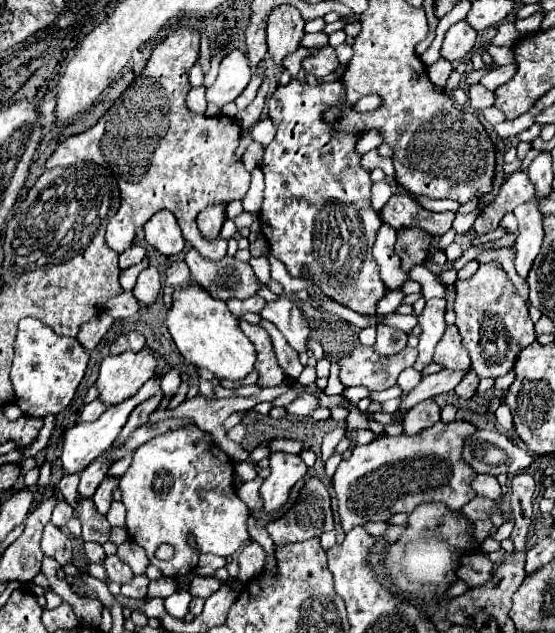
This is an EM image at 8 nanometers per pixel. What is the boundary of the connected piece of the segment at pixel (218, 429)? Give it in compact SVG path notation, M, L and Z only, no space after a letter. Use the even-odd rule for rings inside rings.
M284 381L282 385L278 385L278 387L270 387L270 389L262 389L260 393L256 393L256 395L250 395L250 397L230 397L230 399L208 399L208 397L204 397L204 395L196 395L196 397L192 397L192 399L186 399L184 403L180 403L178 407L174 407L174 409L168 409L168 407L160 407L160 409L156 409L156 411L152 411L150 415L148 415L148 423L158 423L158 421L164 421L164 419L174 419L174 417L178 417L178 419L192 419L194 421L194 425L198 425L202 431L206 431L206 433L210 433L212 437L214 437L214 443L232 459L232 461L247 461L252 464L256 470L257 475L262 477L263 479L267 478L271 471L270 467L261 469L256 462L251 461L250 453L244 449L244 447L240 447L238 443L234 443L234 441L230 441L228 439L228 431L226 431L226 427L224 427L224 421L232 415L232 413L236 413L236 411L250 411L256 403L260 403L260 401L272 401L272 399L276 399L278 395L282 395L284 391L288 391L290 389L290 383L292 381Z

